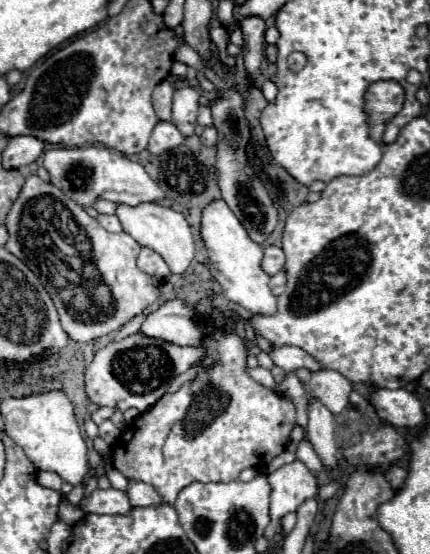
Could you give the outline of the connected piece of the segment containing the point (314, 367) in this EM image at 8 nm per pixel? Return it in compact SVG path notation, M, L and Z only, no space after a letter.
M274 346L268 356L272 358L272 362L280 368L284 368L286 372L294 372L298 368L306 368L310 372L318 372L322 370L320 362L310 356L306 350L298 348L298 346Z

